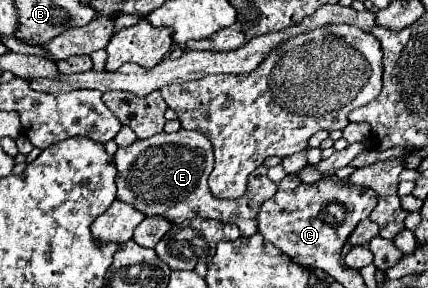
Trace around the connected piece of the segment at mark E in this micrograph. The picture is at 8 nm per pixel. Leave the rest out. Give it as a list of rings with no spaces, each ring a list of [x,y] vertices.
[[[179,129],[177,133],[137,139],[133,145],[117,149],[113,163],[117,167],[117,199],[133,205],[143,215],[161,215],[175,225],[193,217],[217,219],[237,225],[243,237],[257,233],[259,207],[277,191],[277,185],[267,177],[267,167],[261,165],[249,175],[247,191],[241,199],[215,199],[207,189],[207,177],[213,169],[213,147],[199,131]]]

